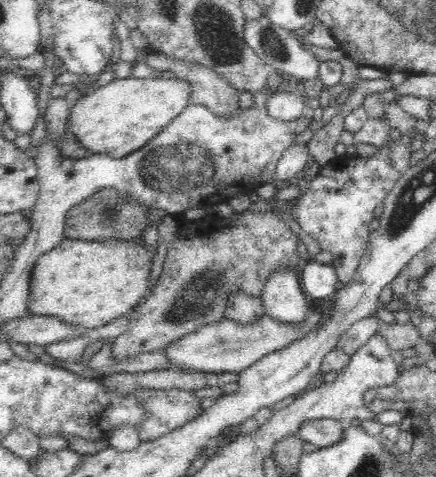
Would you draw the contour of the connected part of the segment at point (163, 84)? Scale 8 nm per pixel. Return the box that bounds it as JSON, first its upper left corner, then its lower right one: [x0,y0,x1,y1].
[66,76,190,159]

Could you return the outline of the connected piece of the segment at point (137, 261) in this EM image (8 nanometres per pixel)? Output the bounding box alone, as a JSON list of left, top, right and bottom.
[28,238,153,331]

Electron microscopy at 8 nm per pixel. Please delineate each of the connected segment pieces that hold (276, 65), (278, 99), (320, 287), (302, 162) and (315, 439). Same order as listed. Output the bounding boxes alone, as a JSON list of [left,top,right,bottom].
[[244,14,320,81],[266,91,307,122],[302,260,340,300],[274,143,311,187],[296,418,346,448]]

